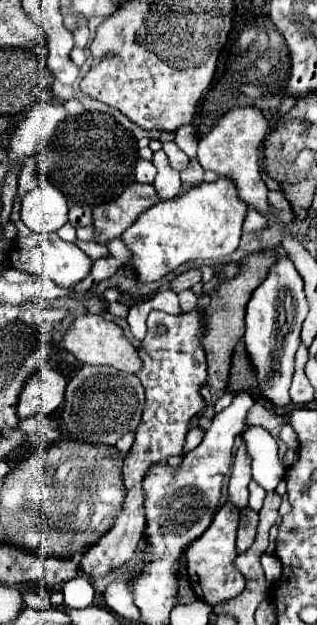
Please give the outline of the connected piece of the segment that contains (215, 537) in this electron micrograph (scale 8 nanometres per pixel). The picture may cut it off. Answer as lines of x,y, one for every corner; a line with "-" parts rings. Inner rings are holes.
227,500
219,508
219,512
217,512
213,524
207,528
207,532
201,538
197,538
185,552
191,586
193,586
195,594
197,594
197,598
207,602
207,604
211,604
211,606
217,606
217,604
223,604
223,602
235,598
245,588
245,578
235,568
235,558
237,558
237,550
235,550
237,522
239,522
239,508
233,502

